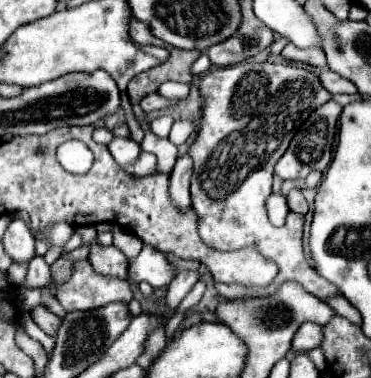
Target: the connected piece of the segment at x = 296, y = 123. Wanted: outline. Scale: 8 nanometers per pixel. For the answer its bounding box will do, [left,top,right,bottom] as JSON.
[188,61,338,299]

